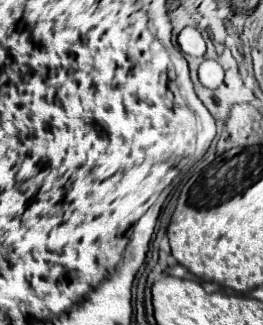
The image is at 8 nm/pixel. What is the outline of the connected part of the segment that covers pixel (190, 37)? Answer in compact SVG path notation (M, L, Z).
M194 26L184 28L178 34L176 42L178 42L182 54L188 54L188 56L204 56L204 52L206 52L206 42L204 42L202 34Z

